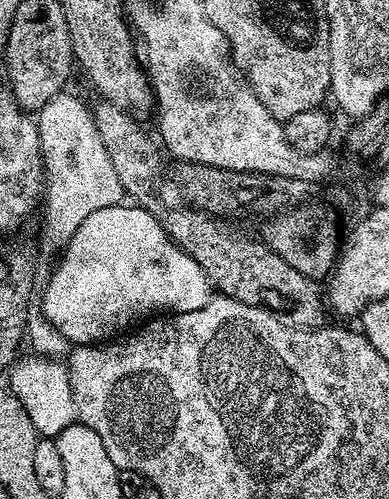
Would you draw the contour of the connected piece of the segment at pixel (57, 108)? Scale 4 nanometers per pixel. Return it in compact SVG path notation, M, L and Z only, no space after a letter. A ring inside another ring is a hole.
M68 94L53 97L45 107L40 108L36 119L46 187L48 183L48 192L44 191L42 195L44 221L39 224L36 257L35 278L40 281L49 278L54 260L68 246L90 213L98 213L98 209L107 207L119 207L126 199L122 181L118 181L118 173L114 169L114 161L110 161L110 153L106 153L102 137L98 137L89 104L84 104L76 95Z

